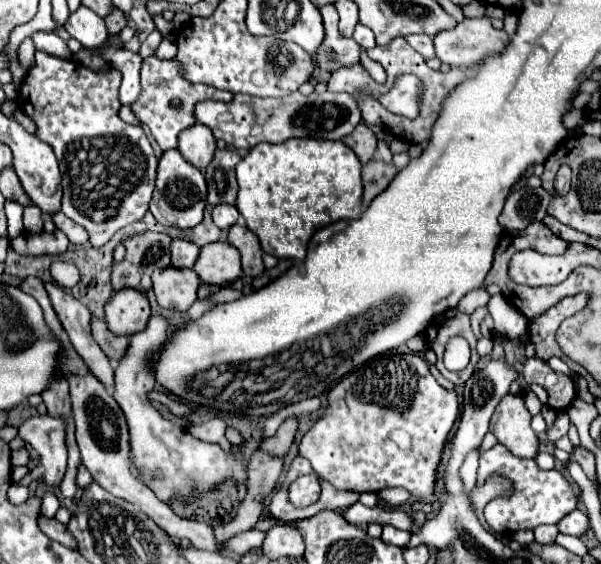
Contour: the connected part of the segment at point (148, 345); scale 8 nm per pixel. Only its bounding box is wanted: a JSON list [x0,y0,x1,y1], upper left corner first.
[114,316,246,502]

